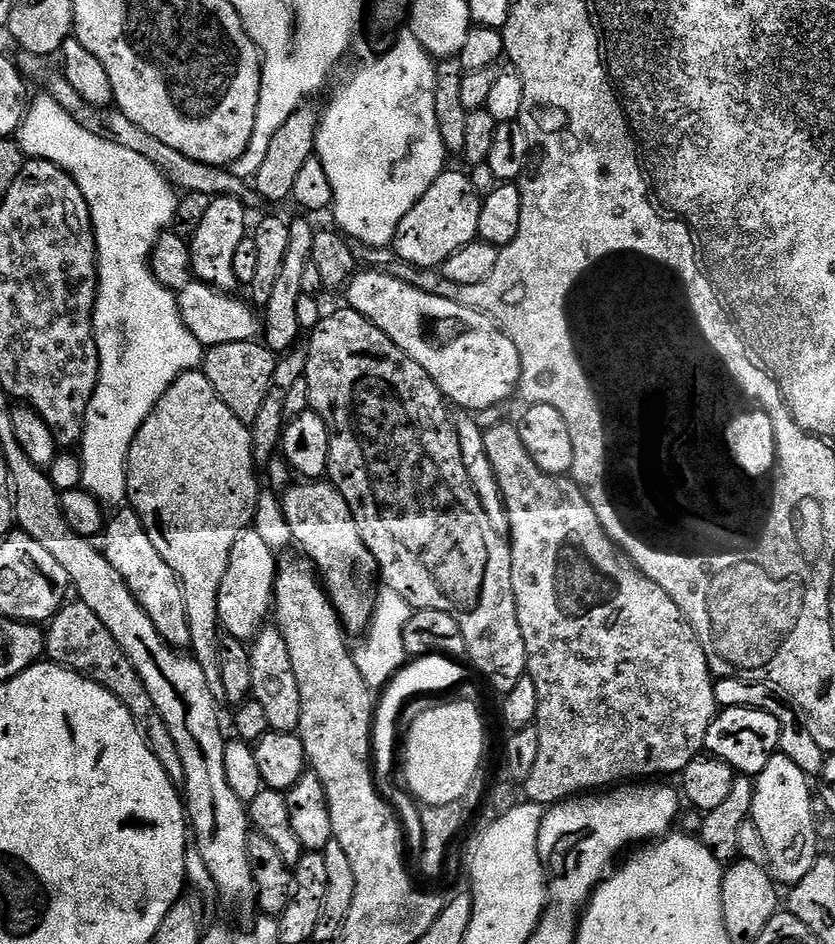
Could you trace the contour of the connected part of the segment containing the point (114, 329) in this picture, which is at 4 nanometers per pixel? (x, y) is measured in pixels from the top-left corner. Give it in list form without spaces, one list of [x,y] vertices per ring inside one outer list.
[[[47,94],[31,101],[24,113],[24,120],[14,133],[14,139],[25,157],[45,160],[58,166],[82,190],[92,215],[92,227],[96,230],[96,254],[100,282],[96,290],[96,309],[92,325],[98,346],[100,373],[98,386],[90,398],[90,406],[84,415],[84,433],[80,439],[78,459],[81,466],[82,488],[95,496],[101,505],[120,506],[128,499],[128,455],[130,446],[154,406],[170,390],[170,386],[182,374],[197,371],[203,365],[204,345],[190,334],[186,322],[182,322],[180,301],[177,293],[158,282],[152,273],[152,252],[165,230],[173,227],[176,218],[178,192],[158,166],[136,151],[126,150],[108,136],[91,133],[78,126],[70,116]]]

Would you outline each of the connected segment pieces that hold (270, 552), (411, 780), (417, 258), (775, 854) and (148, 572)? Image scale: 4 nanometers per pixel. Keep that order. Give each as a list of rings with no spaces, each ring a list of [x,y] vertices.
[[[255,527],[242,530],[230,550],[230,566],[226,566],[226,578],[218,590],[218,618],[220,627],[227,635],[245,642],[255,640],[263,628],[264,620],[273,615],[276,591],[278,556],[271,544],[256,532]]]
[[[458,700],[440,702],[435,708],[424,709],[408,728],[408,745],[404,748],[404,776],[408,779],[407,791],[420,804],[446,806],[446,802],[462,798],[462,794],[470,790],[470,782],[474,782],[474,778],[481,775],[480,763],[484,760],[484,720],[474,705]]]
[[[445,170],[434,182],[434,186],[430,186],[430,190],[418,198],[414,210],[402,218],[394,241],[397,255],[416,267],[439,269],[448,261],[450,254],[458,254],[462,246],[477,239],[481,199],[467,171]]]
[[[774,755],[766,762],[766,770],[754,780],[754,802],[750,819],[758,826],[758,834],[762,834],[762,842],[766,842],[766,854],[772,879],[780,886],[791,886],[802,882],[802,877],[814,866],[818,855],[818,839],[814,830],[811,814],[811,802],[814,788],[810,785],[809,776],[790,758]]]
[[[131,506],[121,507],[117,512],[120,513],[107,521],[102,532],[105,558],[118,574],[122,574],[130,594],[134,594],[142,610],[150,614],[150,622],[154,622],[164,641],[177,650],[187,649],[190,645],[190,622],[186,622],[186,602],[182,598],[179,578],[170,566],[166,566],[166,558],[154,550],[154,542],[150,542],[138,513]]]

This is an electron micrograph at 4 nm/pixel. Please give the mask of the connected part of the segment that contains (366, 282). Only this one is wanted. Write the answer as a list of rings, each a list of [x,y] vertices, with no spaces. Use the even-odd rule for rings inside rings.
[[[381,269],[357,271],[344,295],[348,298],[346,302],[350,308],[374,322],[395,345],[426,370],[449,403],[460,404],[464,407],[461,409],[480,414],[480,411],[488,410],[515,395],[521,378],[521,352],[498,323],[477,307],[467,303],[456,304],[452,300],[428,294]]]

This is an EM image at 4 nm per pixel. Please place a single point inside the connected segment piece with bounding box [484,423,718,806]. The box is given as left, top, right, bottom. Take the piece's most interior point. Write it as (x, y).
(624, 691)

